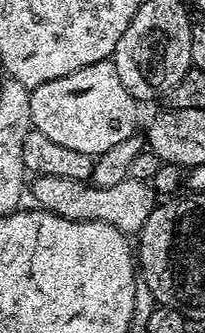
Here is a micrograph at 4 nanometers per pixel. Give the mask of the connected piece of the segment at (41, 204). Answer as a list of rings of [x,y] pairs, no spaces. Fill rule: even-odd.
[[[37,175],[28,183],[28,195],[35,199],[37,206],[43,211],[51,211],[65,219],[80,219],[82,221],[100,221],[112,225],[127,233],[141,231],[144,221],[156,206],[154,191],[145,179],[128,177],[116,185],[99,187],[97,182],[84,179],[69,179],[56,175]]]

